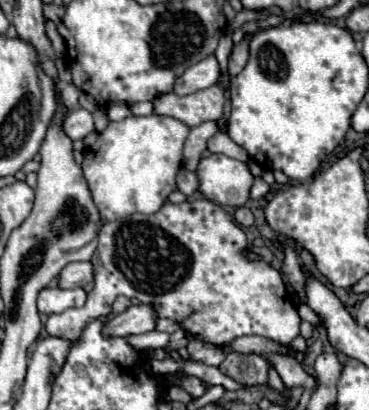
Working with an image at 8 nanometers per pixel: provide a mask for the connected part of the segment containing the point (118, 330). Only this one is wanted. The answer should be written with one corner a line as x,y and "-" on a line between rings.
132,305
128,311
114,315
112,321
104,325
104,337
126,337
140,335
154,329
156,313
150,305

